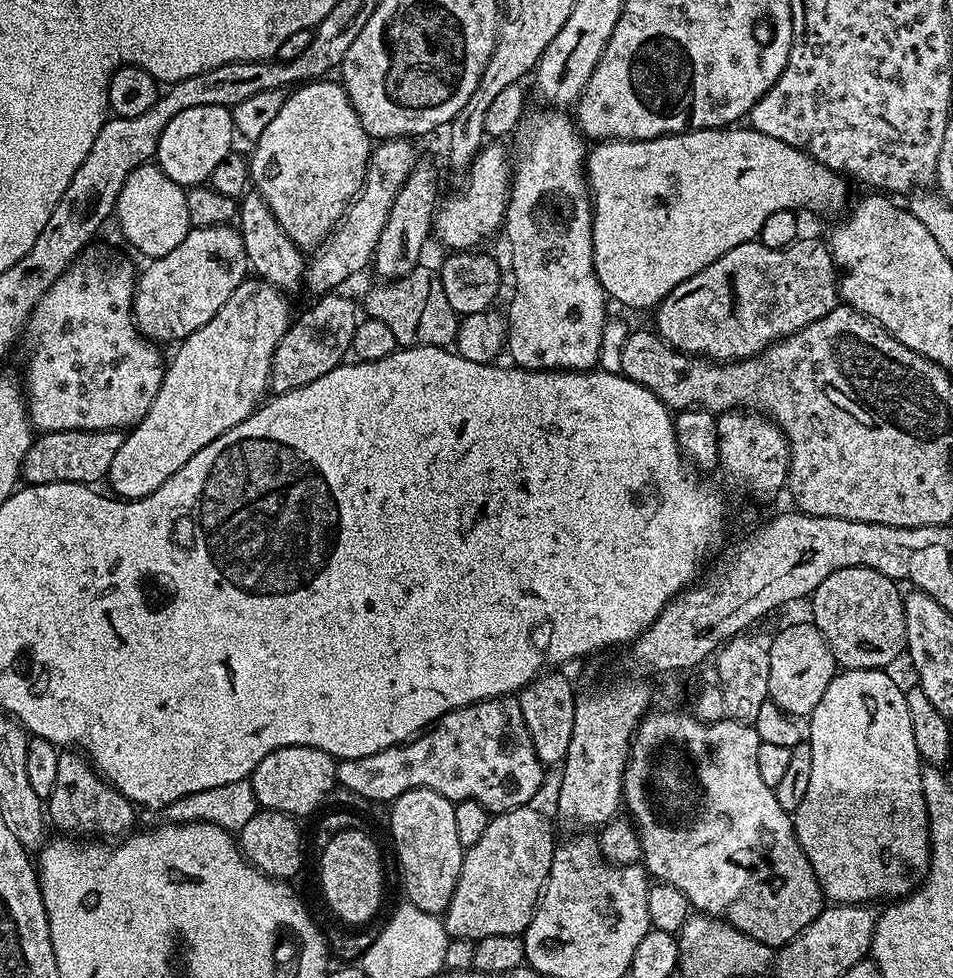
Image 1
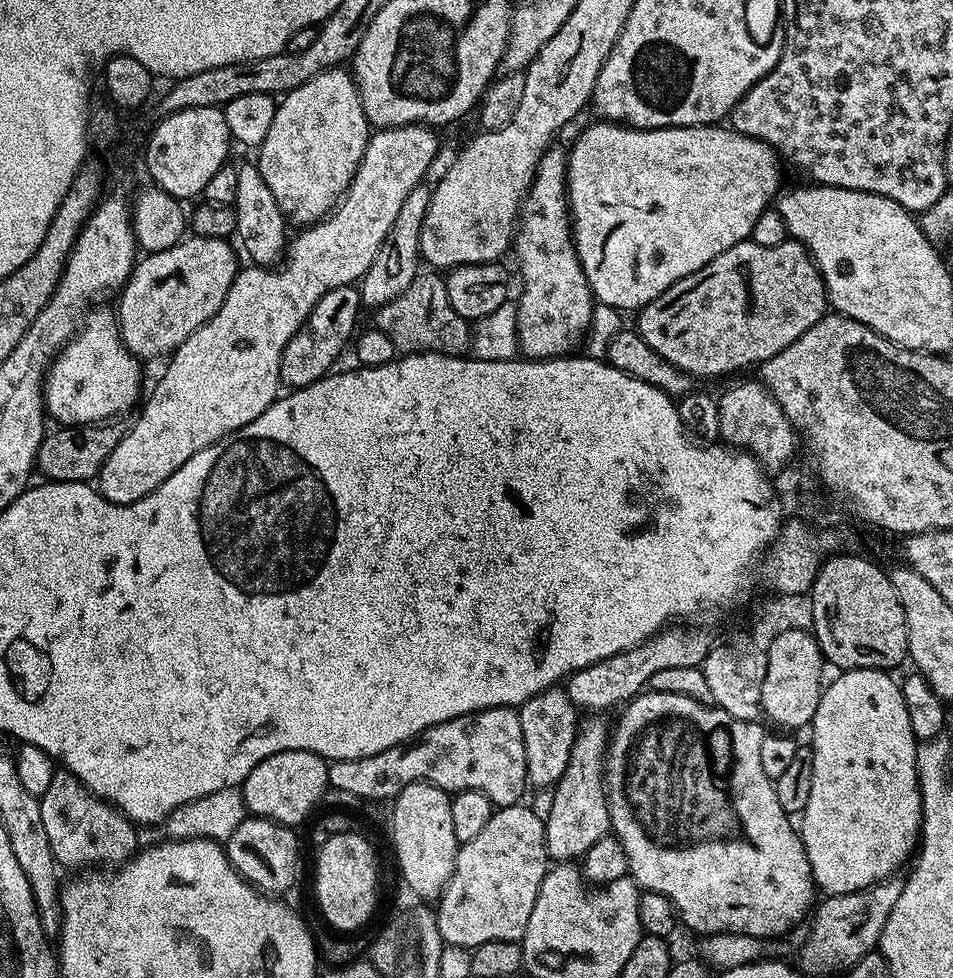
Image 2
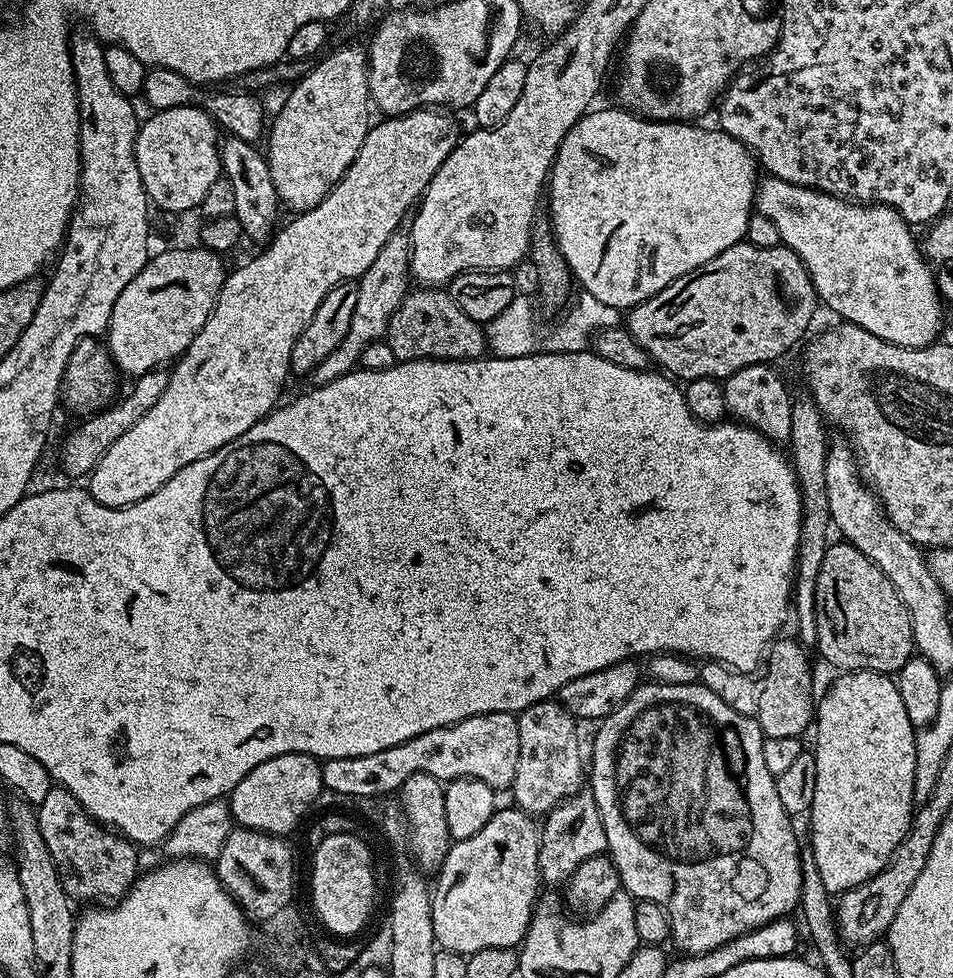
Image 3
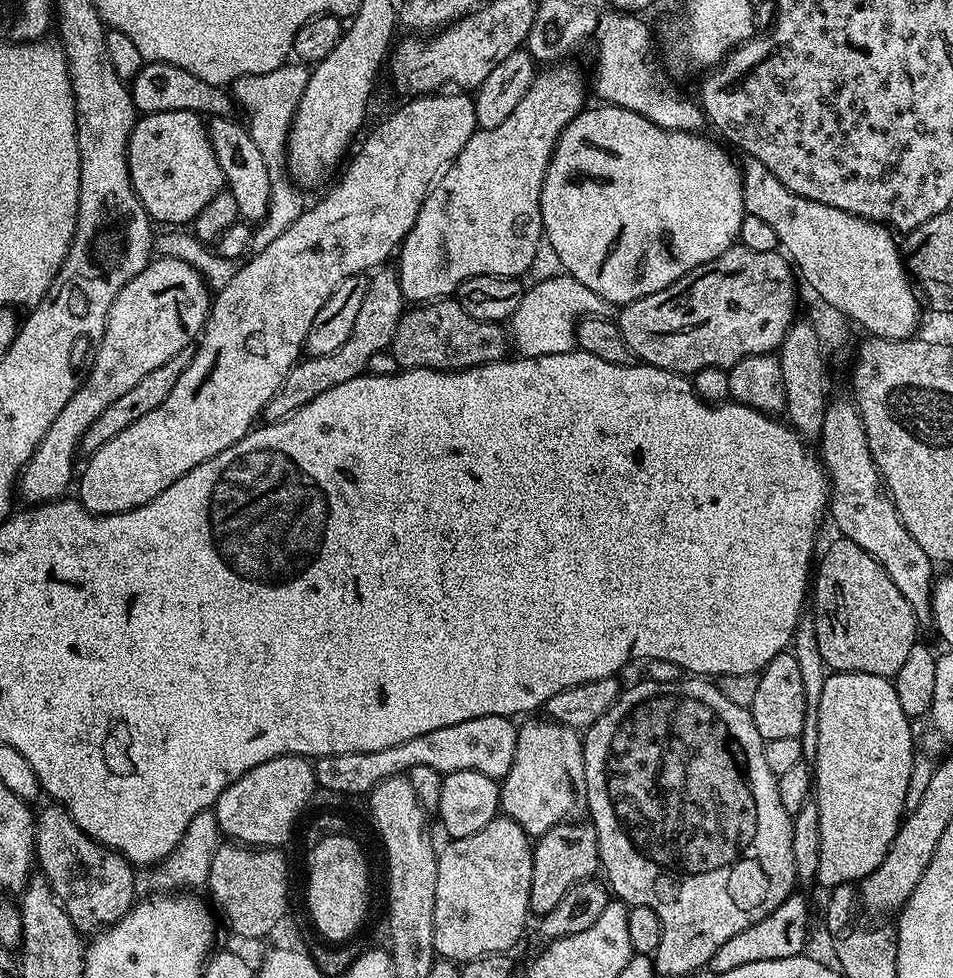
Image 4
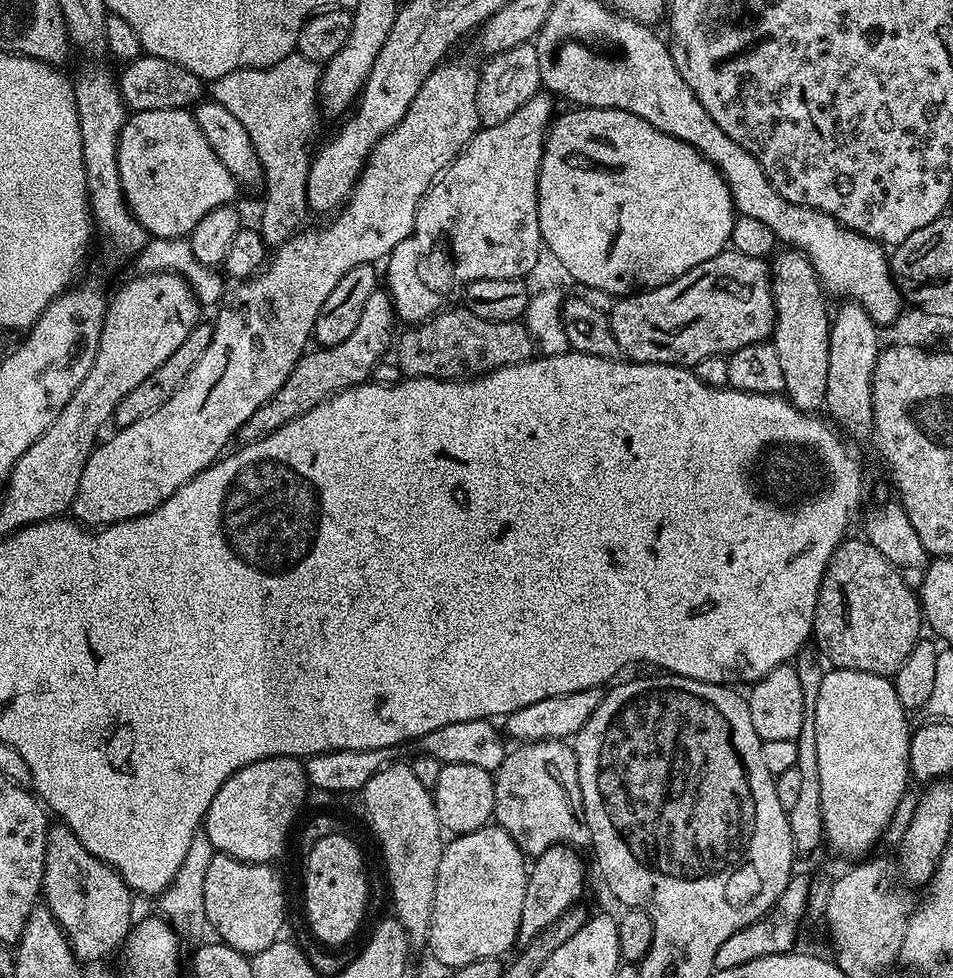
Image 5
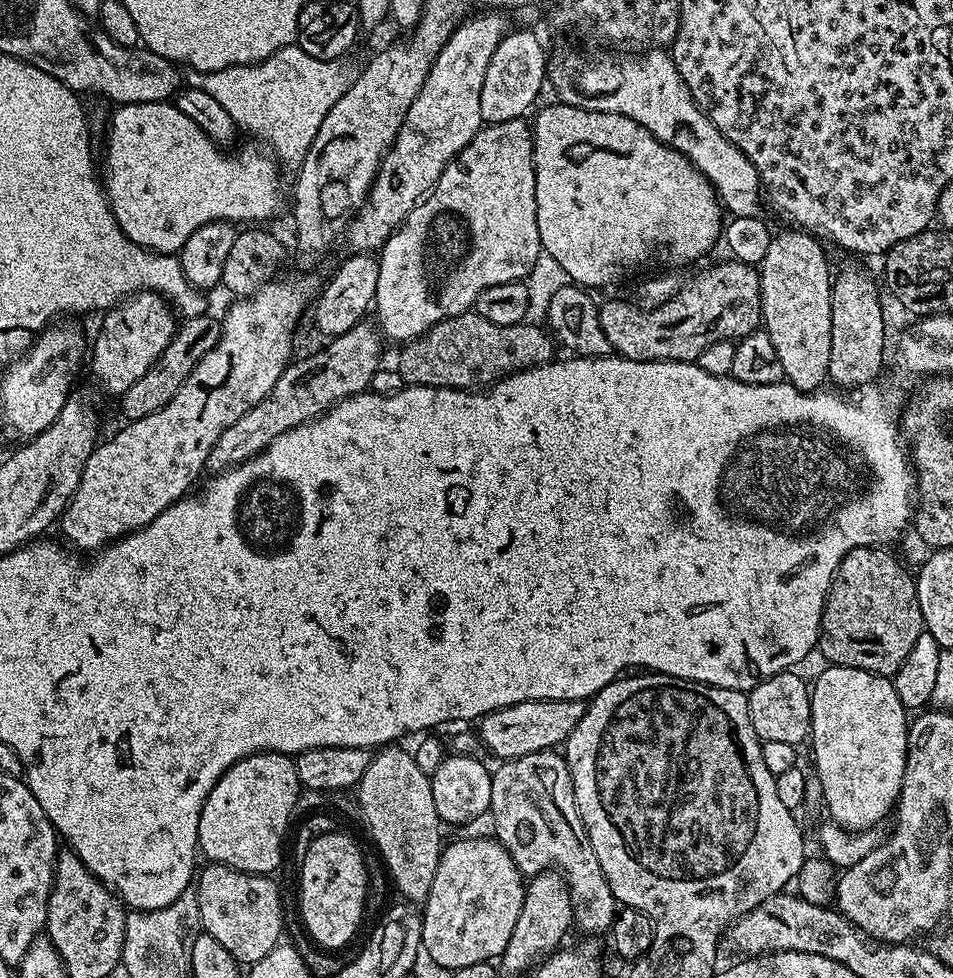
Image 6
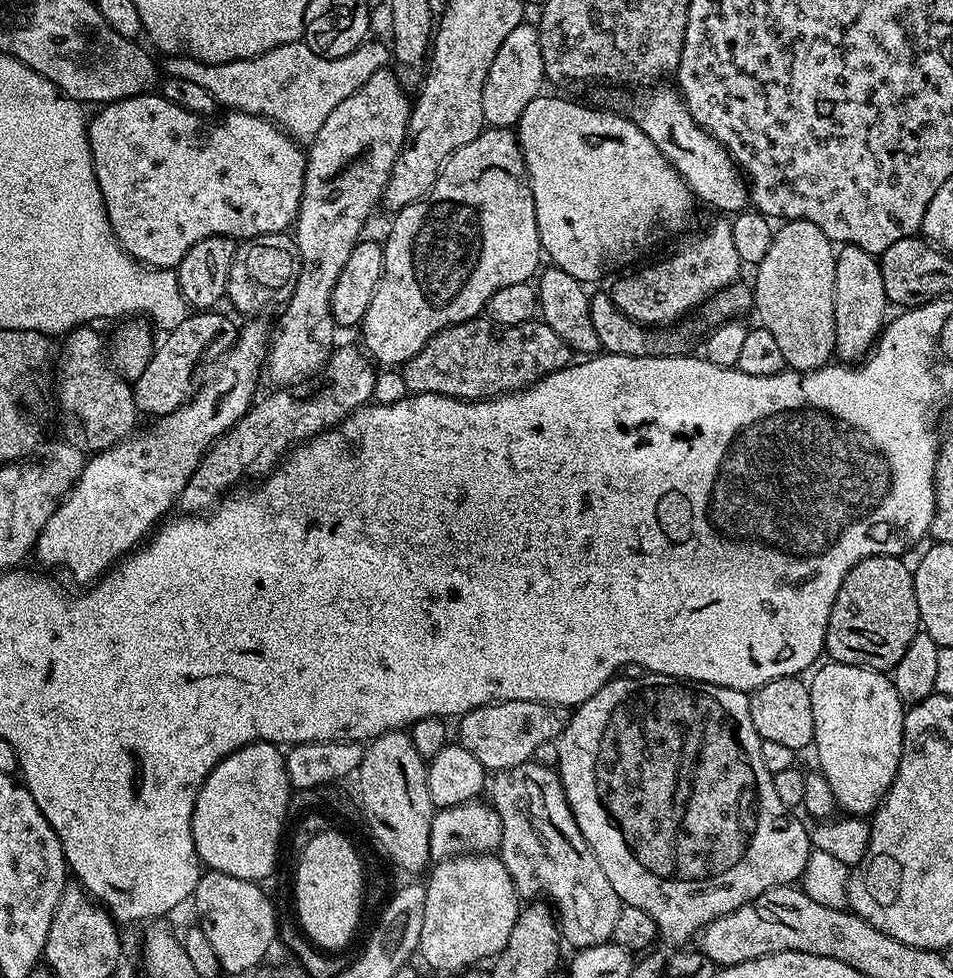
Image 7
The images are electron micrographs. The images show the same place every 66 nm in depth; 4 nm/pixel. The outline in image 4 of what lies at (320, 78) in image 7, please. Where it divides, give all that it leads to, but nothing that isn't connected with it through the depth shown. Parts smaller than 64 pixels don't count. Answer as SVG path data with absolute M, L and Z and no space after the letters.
M289 62L278 70L270 70L266 74L254 74L238 78L231 85L230 92L235 103L244 111L243 119L250 138L258 146L266 169L269 171L270 205L260 225L253 231L247 253L256 255L266 250L272 242L284 234L301 217L306 207L303 191L288 175L288 131L292 125L294 114L298 110L298 102L302 102L302 92L306 90L309 69L299 62Z

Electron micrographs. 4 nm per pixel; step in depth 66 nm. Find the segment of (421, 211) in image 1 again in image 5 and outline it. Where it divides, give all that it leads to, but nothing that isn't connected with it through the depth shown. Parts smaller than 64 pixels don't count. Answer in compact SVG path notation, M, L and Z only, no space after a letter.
M384 290L372 292L362 305L362 315L350 333L350 338L346 338L346 342L338 342L338 346L320 346L315 349L317 352L305 351L294 370L290 370L290 378L282 382L278 394L271 396L262 406L258 406L258 410L254 410L254 414L250 414L248 421L239 430L239 439L242 438L244 444L253 444L286 422L306 414L306 410L314 410L318 402L329 396L335 396L337 392L352 388L355 384L365 383L371 377L373 368L385 359L384 351L387 348L389 351L394 340L392 327L395 324L398 324L398 317L391 296Z

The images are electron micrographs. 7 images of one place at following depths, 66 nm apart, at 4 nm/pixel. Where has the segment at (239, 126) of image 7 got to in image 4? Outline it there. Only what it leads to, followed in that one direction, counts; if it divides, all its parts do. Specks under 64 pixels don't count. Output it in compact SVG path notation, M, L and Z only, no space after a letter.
M186 110L150 112L137 119L128 139L128 169L130 182L147 210L148 215L160 226L188 226L193 218L225 187L222 170L208 137L207 123L197 113Z

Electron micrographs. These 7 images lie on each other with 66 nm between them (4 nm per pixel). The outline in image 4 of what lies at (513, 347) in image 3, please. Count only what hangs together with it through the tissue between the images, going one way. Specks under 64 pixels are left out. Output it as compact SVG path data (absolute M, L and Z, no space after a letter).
M567 274L540 280L536 285L525 287L518 310L510 317L510 340L521 357L566 354L576 348L576 323L585 316L607 317L608 301L603 300L590 286L582 286L578 278Z

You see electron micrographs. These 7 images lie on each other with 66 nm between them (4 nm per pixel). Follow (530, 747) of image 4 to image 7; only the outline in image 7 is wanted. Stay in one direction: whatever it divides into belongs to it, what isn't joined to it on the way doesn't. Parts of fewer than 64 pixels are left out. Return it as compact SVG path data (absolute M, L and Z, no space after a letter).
M536 763L519 764L495 777L496 789L490 800L502 822L498 858L514 882L517 896L528 902L535 901L532 900L535 896L545 896L553 904L551 907L565 945L573 944L573 949L579 950L609 943L622 907L618 894L614 894L610 878L606 878L602 866L598 866L598 858L594 858L586 838L582 838L582 830L578 830L574 814L566 802L564 787L560 785L559 771Z

